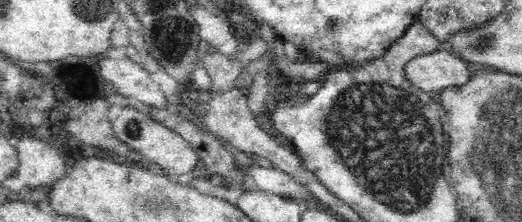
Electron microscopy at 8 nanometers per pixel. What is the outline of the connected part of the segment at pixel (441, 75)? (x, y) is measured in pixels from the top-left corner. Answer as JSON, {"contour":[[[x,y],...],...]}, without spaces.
{"contour":[[[435,51],[431,54],[415,56],[405,64],[405,77],[407,80],[425,92],[437,95],[449,86],[463,86],[473,72],[469,71],[467,61],[456,57],[451,51]]]}

